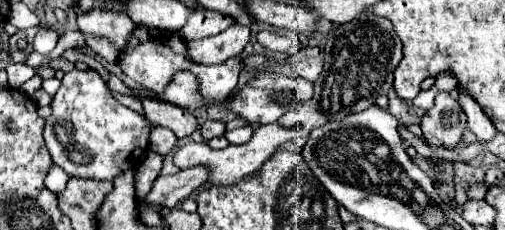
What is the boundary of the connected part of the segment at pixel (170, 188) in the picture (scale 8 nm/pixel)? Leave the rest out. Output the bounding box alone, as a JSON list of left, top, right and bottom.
[140,167,208,207]

